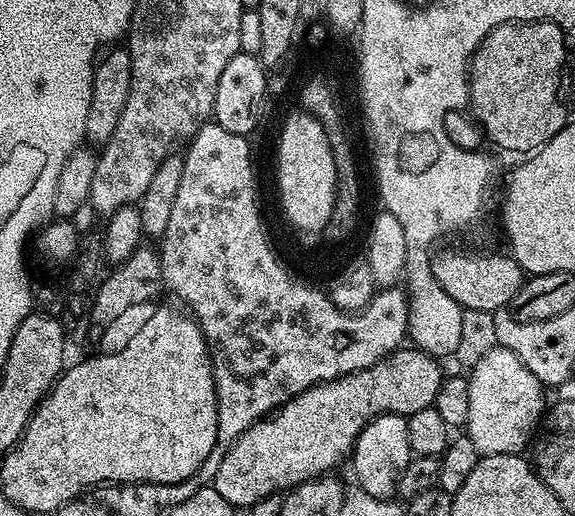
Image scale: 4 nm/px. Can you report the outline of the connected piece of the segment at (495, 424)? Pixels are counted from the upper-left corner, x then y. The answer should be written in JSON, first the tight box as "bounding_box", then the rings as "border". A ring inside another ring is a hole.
{"bounding_box":[467,346,547,456],"border":[[[493,346],[486,356],[481,356],[477,360],[477,365],[473,368],[473,373],[468,373],[469,389],[471,390],[471,410],[467,410],[467,418],[469,419],[467,425],[467,434],[471,438],[471,442],[475,442],[475,450],[481,453],[482,456],[498,456],[499,454],[507,454],[512,456],[522,451],[521,447],[528,445],[534,439],[535,433],[538,431],[539,425],[543,419],[543,413],[546,411],[547,404],[541,401],[541,391],[543,385],[539,378],[535,378],[535,374],[531,374],[531,370],[527,370],[523,366],[523,362],[519,362],[519,358],[515,358],[515,354],[511,354],[511,350],[500,346]]]}

